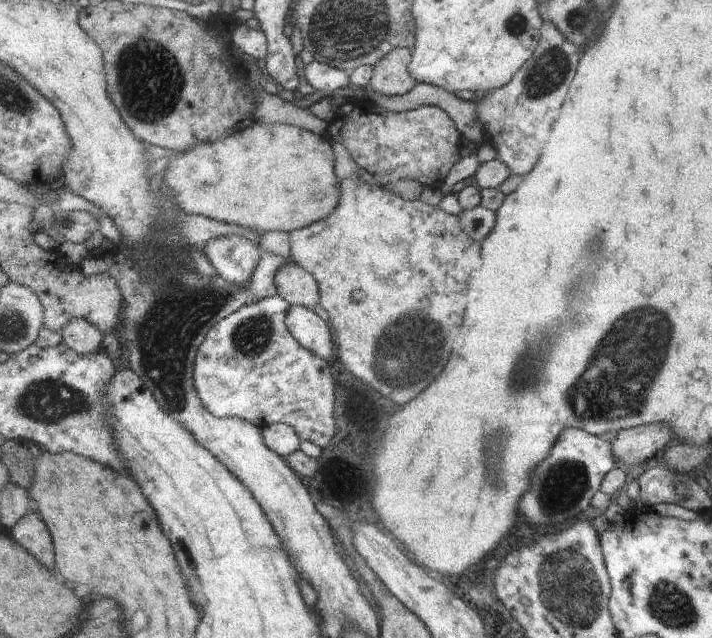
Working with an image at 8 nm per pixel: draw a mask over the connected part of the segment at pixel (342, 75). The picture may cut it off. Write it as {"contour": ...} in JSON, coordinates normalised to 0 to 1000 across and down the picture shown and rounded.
{"contour":[[[444,92],[426,103],[426,118],[431,125],[431,132],[435,132],[441,141],[458,144],[461,149],[471,144],[473,138],[492,135],[492,114],[482,108],[465,105]]]}

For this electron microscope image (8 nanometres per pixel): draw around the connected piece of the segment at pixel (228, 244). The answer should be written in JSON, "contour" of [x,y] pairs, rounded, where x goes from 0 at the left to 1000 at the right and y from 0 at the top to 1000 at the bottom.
{"contour":[[[322,367],[288,382],[281,392],[306,429],[319,442],[344,448],[368,409],[369,393],[336,367]]]}

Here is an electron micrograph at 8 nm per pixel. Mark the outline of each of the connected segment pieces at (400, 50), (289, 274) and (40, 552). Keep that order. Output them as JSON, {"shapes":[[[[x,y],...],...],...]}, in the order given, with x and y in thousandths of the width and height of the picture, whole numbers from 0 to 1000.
{"shapes":[[[[558,74],[544,88],[538,88],[525,102],[527,113],[521,124],[521,141],[541,150],[570,149],[587,133],[576,114],[576,100],[581,80],[576,75]]],[[[404,409],[400,417],[392,420],[386,433],[386,445],[390,448],[390,462],[403,469],[403,473],[409,476],[438,484],[440,480],[449,476],[448,444],[441,431],[414,409]]],[[[52,799],[42,801],[41,806],[32,809],[24,818],[18,837],[29,856],[38,856],[38,862],[44,862],[44,868],[49,868],[55,881],[60,881],[60,887],[83,900],[72,832]]]]}

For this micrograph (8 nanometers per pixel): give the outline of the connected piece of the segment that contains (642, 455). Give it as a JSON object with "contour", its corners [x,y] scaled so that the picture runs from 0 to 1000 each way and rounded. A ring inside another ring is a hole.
{"contour":[[[900,666],[882,674],[874,672],[857,693],[864,710],[864,730],[881,737],[892,727],[912,721],[923,705],[928,707],[940,683],[945,680],[937,666],[934,671]]]}

